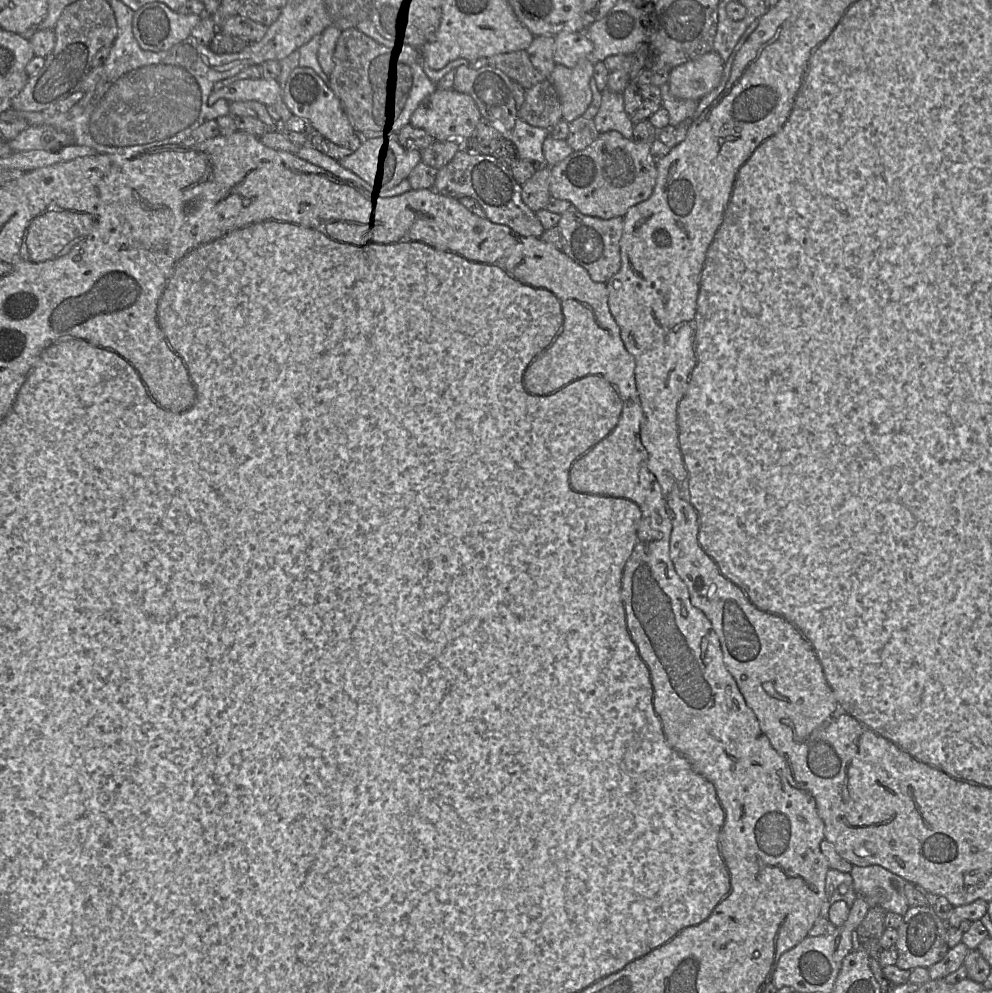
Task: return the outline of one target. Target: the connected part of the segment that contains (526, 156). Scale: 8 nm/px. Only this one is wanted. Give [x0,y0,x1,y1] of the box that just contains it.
[505,117,550,165]

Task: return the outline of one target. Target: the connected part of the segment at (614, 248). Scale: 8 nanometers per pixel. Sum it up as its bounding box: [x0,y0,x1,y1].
[557,205,624,283]

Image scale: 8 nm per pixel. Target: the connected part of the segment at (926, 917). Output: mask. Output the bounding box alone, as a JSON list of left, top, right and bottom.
[895,905,949,970]

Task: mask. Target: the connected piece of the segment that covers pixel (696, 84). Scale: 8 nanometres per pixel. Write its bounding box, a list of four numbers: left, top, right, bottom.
[670,51,725,101]

